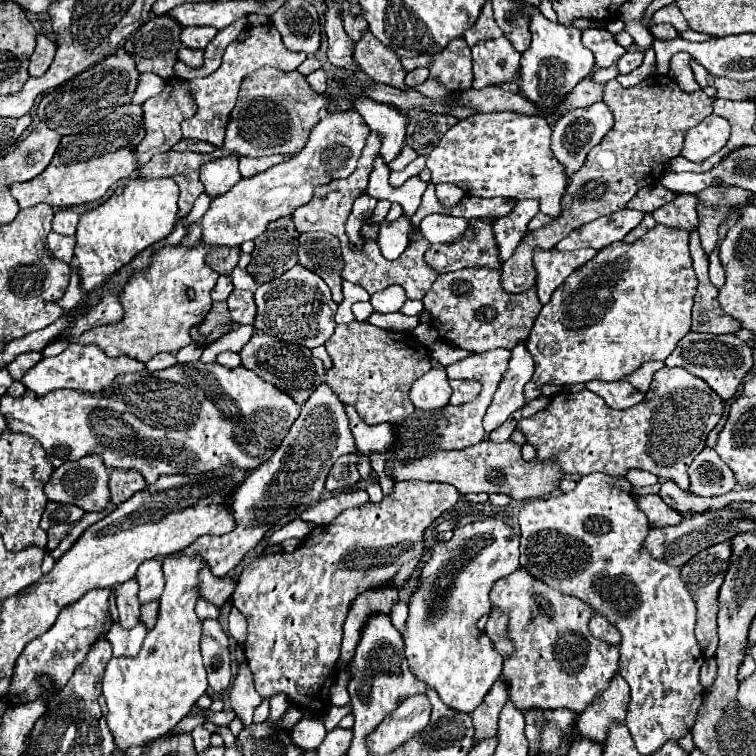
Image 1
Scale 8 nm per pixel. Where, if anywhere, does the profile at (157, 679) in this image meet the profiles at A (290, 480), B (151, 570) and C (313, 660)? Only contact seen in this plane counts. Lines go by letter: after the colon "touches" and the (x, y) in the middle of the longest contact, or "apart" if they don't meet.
A: touches (189, 555)
B: touches (163, 579)
C: apart

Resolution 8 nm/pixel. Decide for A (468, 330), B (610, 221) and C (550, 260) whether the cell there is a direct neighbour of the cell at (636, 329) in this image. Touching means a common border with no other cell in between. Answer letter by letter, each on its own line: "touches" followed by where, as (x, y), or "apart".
A: touches (534, 322)
B: touches (610, 244)
C: touches (568, 276)

